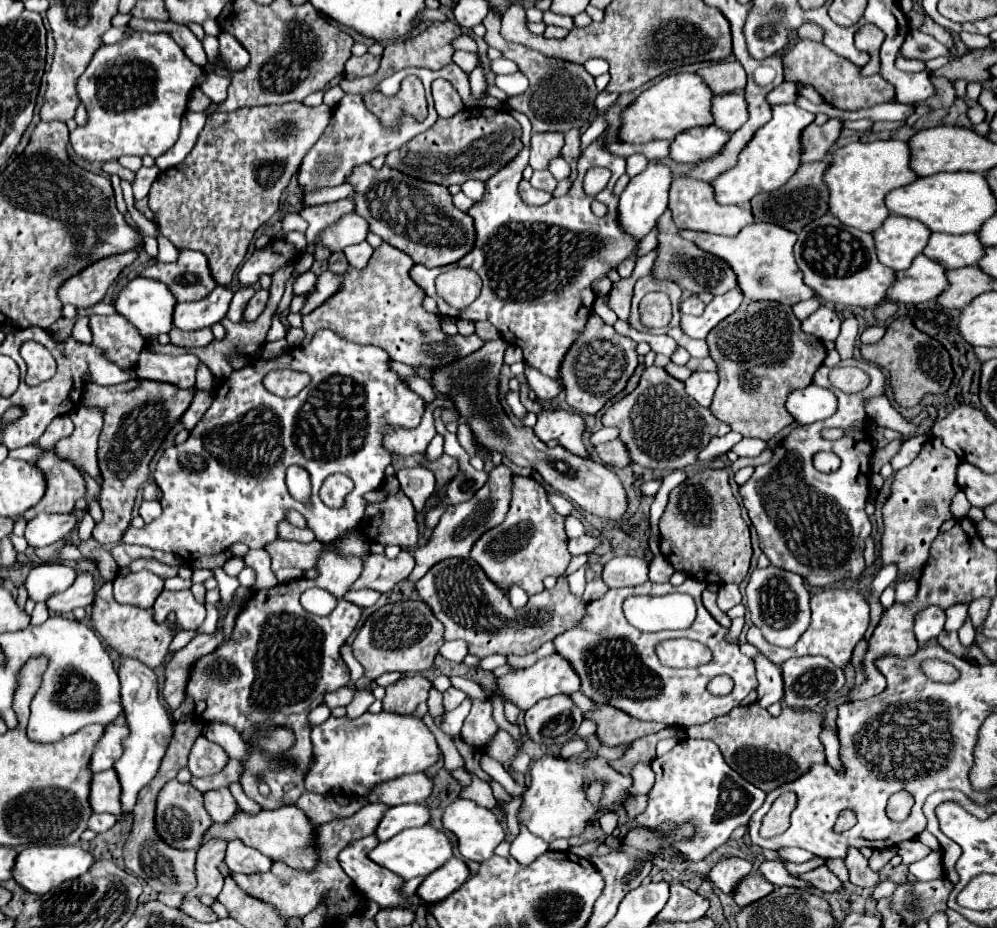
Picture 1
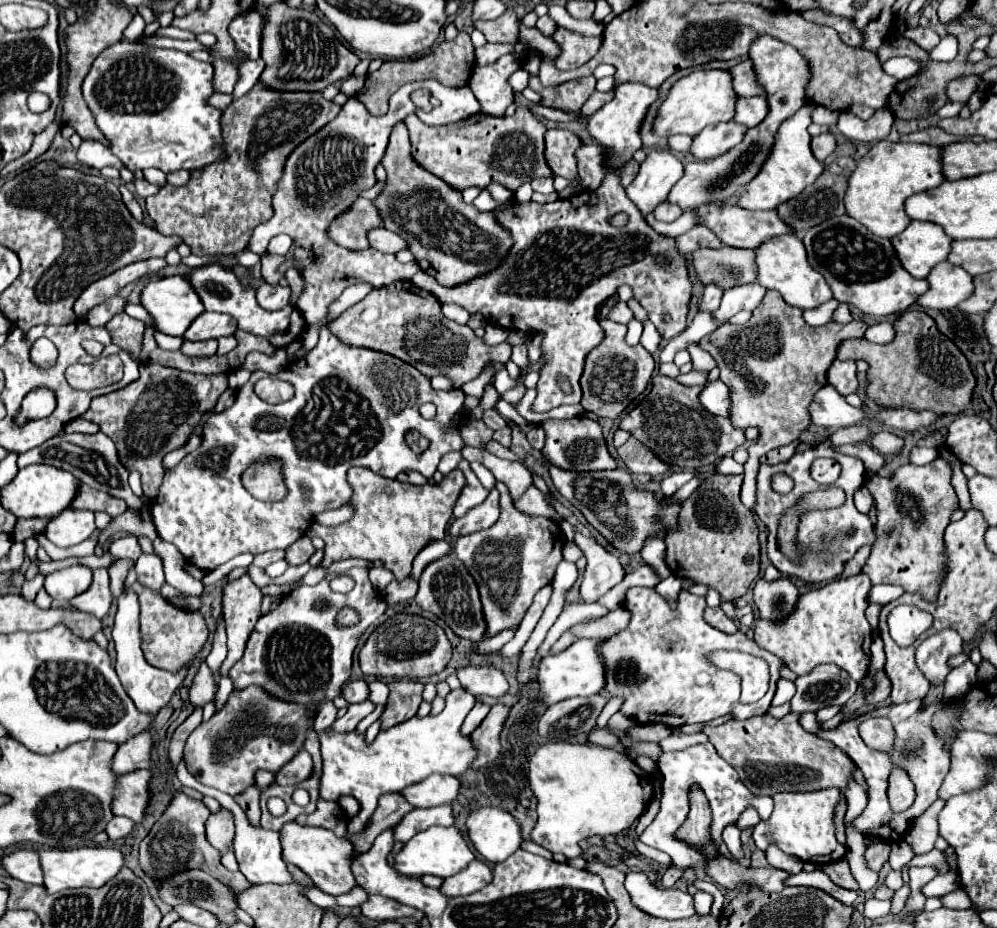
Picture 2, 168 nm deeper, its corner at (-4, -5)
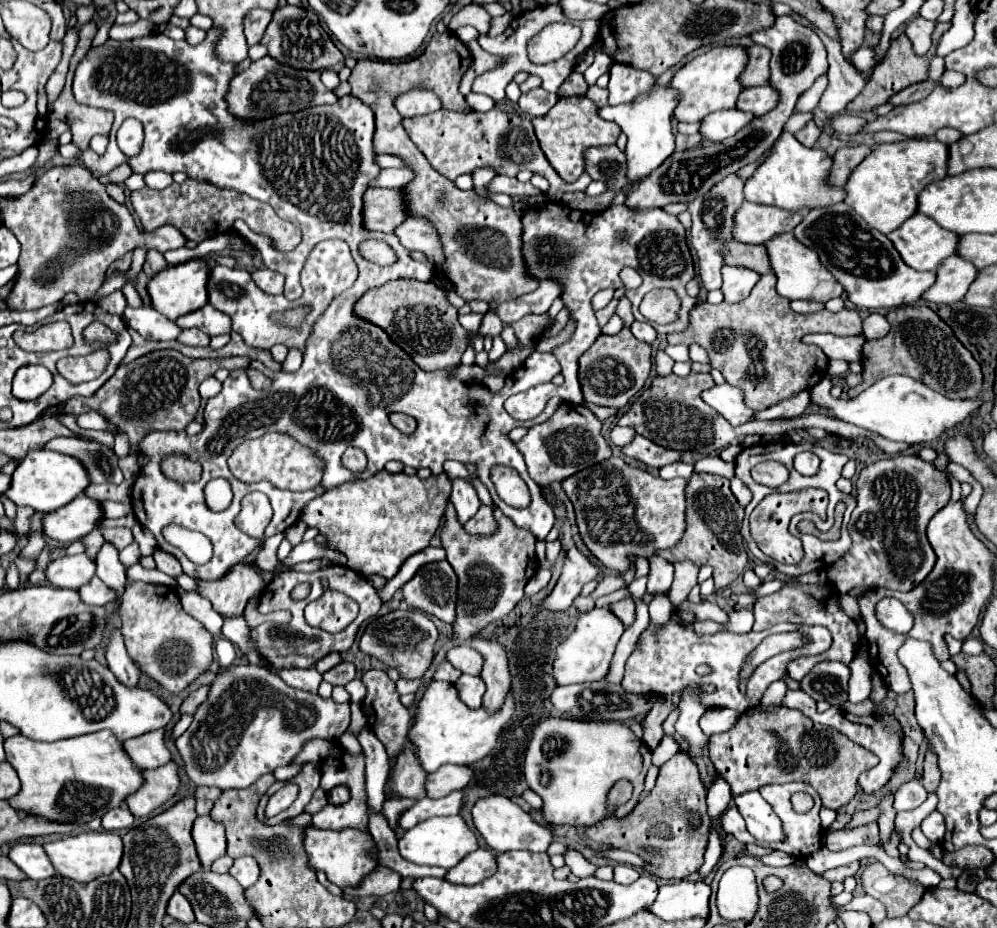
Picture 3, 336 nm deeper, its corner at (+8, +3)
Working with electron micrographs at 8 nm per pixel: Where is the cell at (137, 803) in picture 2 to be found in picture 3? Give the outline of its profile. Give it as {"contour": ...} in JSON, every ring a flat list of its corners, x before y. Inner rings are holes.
{"contour":[[168,762,156,770,140,772,144,774,144,786,140,786,136,794,130,794,130,798,124,800,124,804,136,818,146,818,154,808,162,806,166,800,172,798,172,794,180,786,180,780,174,762]]}

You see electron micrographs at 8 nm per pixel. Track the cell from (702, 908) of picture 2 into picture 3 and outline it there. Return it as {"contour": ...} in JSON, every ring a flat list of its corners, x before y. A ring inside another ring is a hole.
{"contour":[[712,828,710,844,708,844,706,854,704,854,704,864,702,864,700,870,698,870,700,880,706,880,706,876,714,870,714,866,716,866,718,860,720,860,720,854,722,854,722,842,720,842,720,838,718,838,718,832]]}

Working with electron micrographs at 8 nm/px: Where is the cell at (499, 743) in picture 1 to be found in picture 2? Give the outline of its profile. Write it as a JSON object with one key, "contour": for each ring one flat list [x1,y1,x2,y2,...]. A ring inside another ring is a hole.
{"contour":[[498,702,492,706,488,716,482,720,482,724,476,728,476,732,472,734,472,740,476,742,476,748,480,750,480,758,476,758,472,768,486,766,488,762,494,762,498,758,500,754,498,726,504,726,504,720,506,720,504,716,508,714,510,714,510,706]]}

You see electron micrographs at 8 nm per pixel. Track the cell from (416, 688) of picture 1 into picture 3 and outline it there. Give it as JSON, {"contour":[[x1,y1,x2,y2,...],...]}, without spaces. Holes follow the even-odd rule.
{"contour":[[368,670,364,672,362,676,362,682,366,684,368,688,368,700,364,698,362,702,362,710,364,714,368,716,368,724,370,724,370,730,376,734,376,738,386,746,388,754,396,756,400,746,404,746,406,742,406,734,408,734,408,728,410,728,410,710,406,706,402,706,400,702,400,694,396,690,396,684,388,678,388,674,384,670]]}

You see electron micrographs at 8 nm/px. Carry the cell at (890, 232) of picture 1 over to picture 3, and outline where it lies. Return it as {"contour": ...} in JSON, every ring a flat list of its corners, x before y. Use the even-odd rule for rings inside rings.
{"contour":[[924,214,910,216,900,228,888,234,904,264,914,270,936,270,938,264,956,252,958,236,944,230]]}

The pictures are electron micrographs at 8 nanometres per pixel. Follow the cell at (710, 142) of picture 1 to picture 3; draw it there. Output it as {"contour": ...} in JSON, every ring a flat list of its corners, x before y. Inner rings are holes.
{"contour":[[736,108,712,112,700,122,700,136,706,142,722,142,742,130,754,116,750,112,740,112]]}

